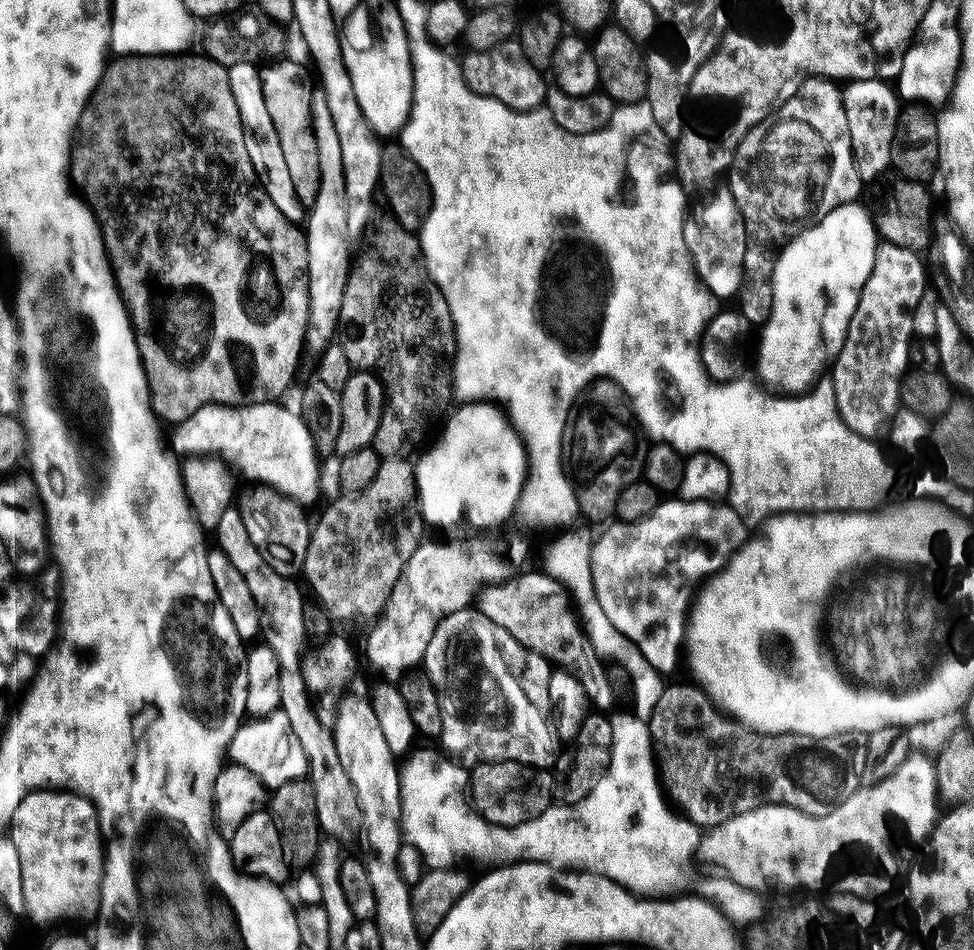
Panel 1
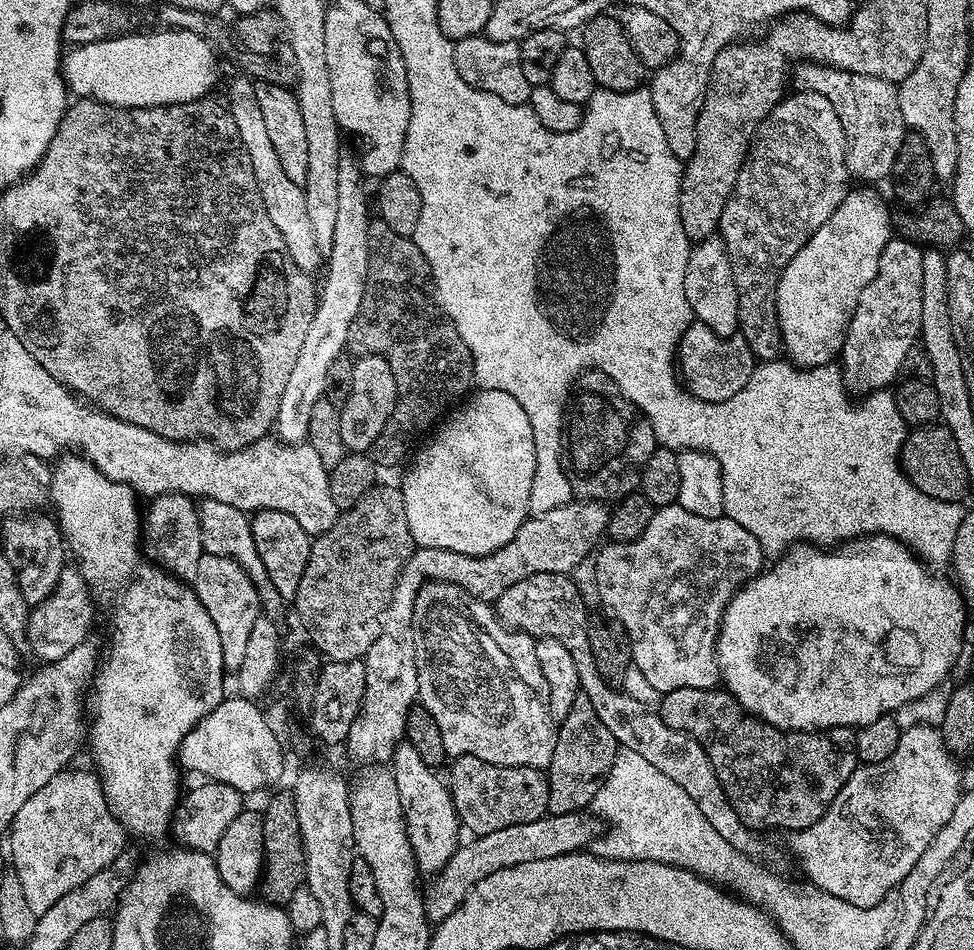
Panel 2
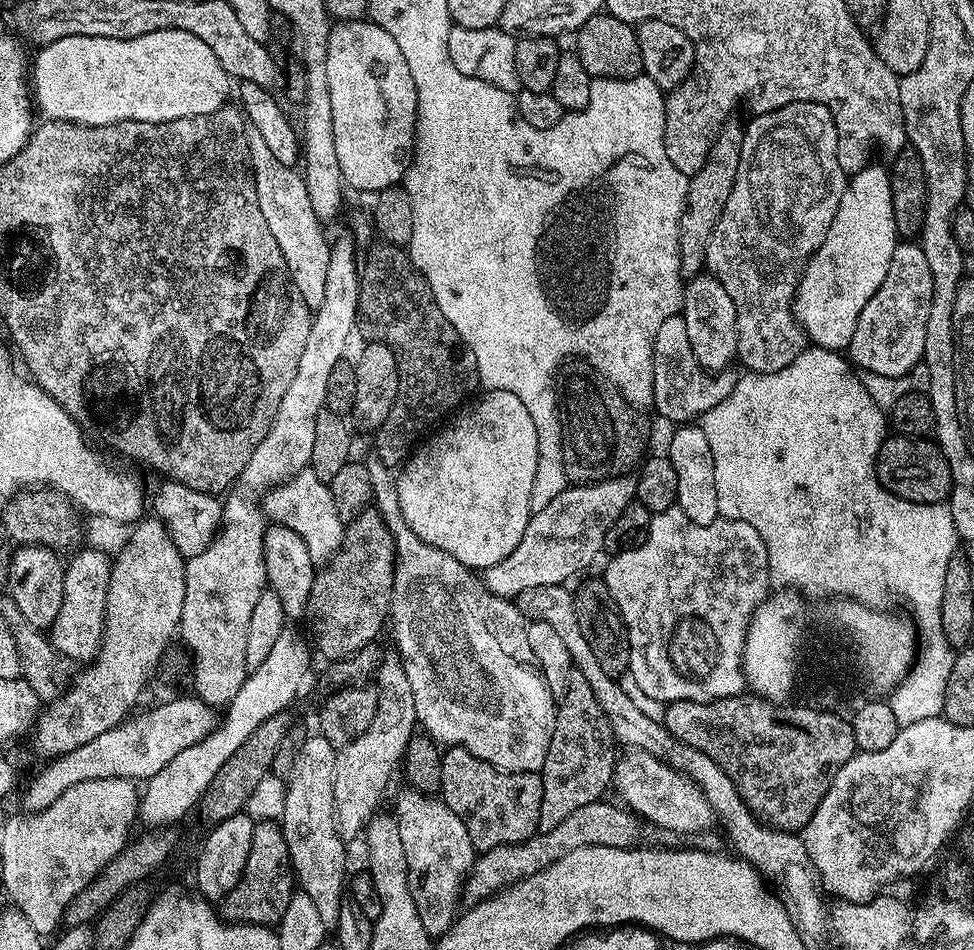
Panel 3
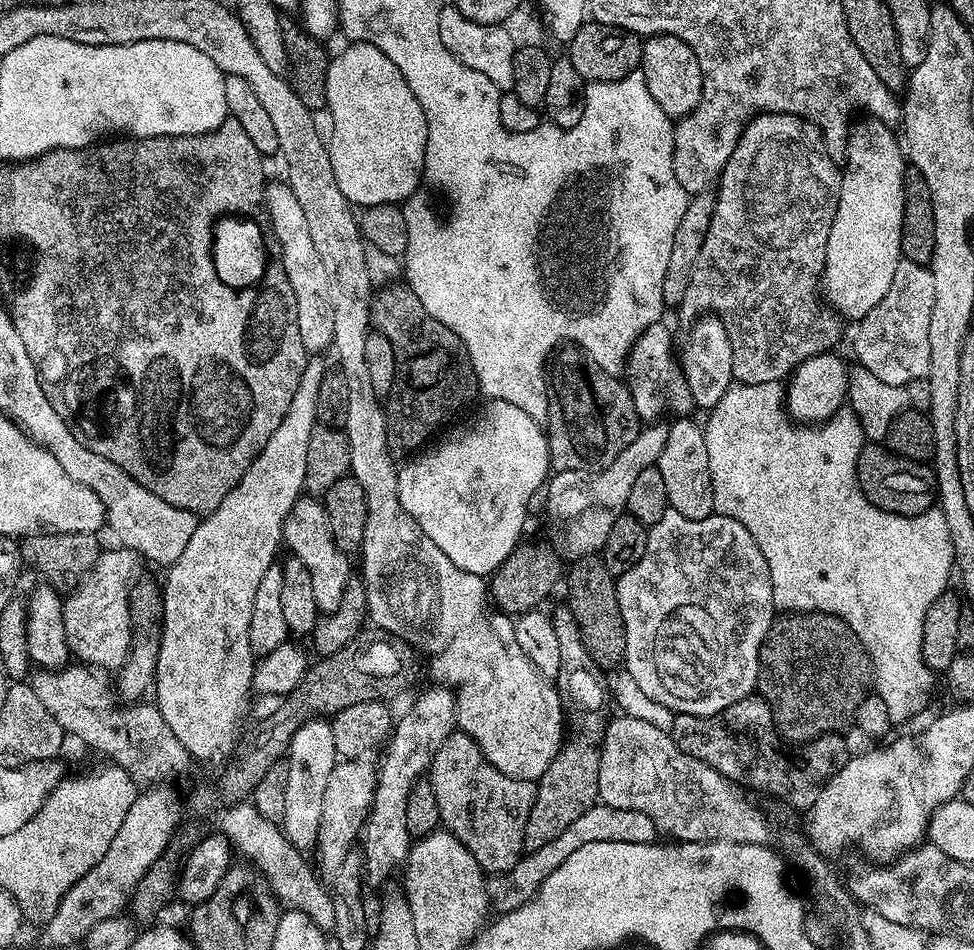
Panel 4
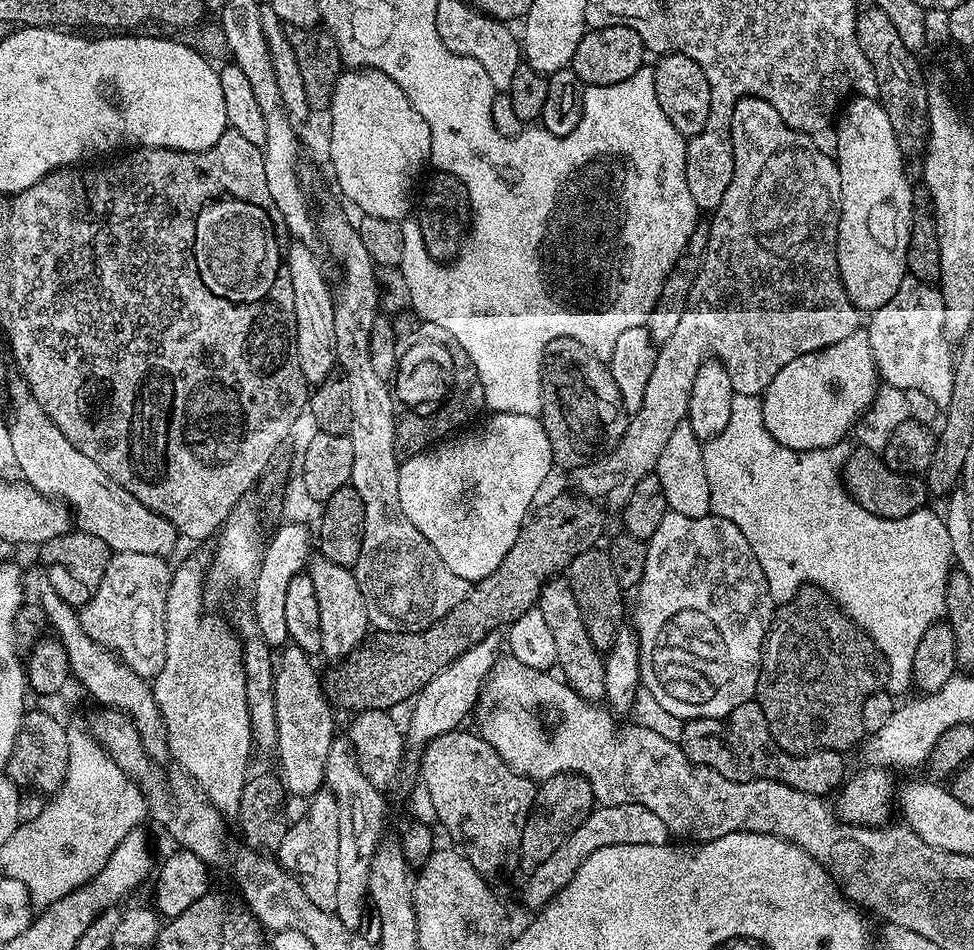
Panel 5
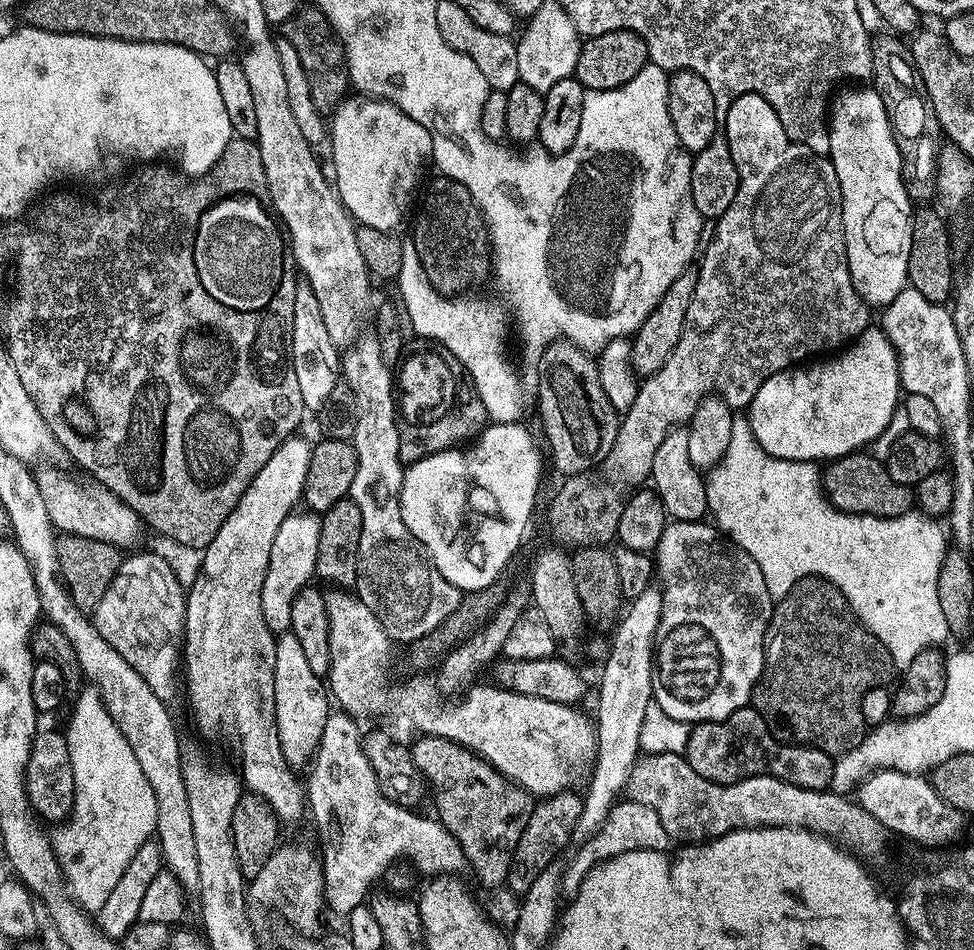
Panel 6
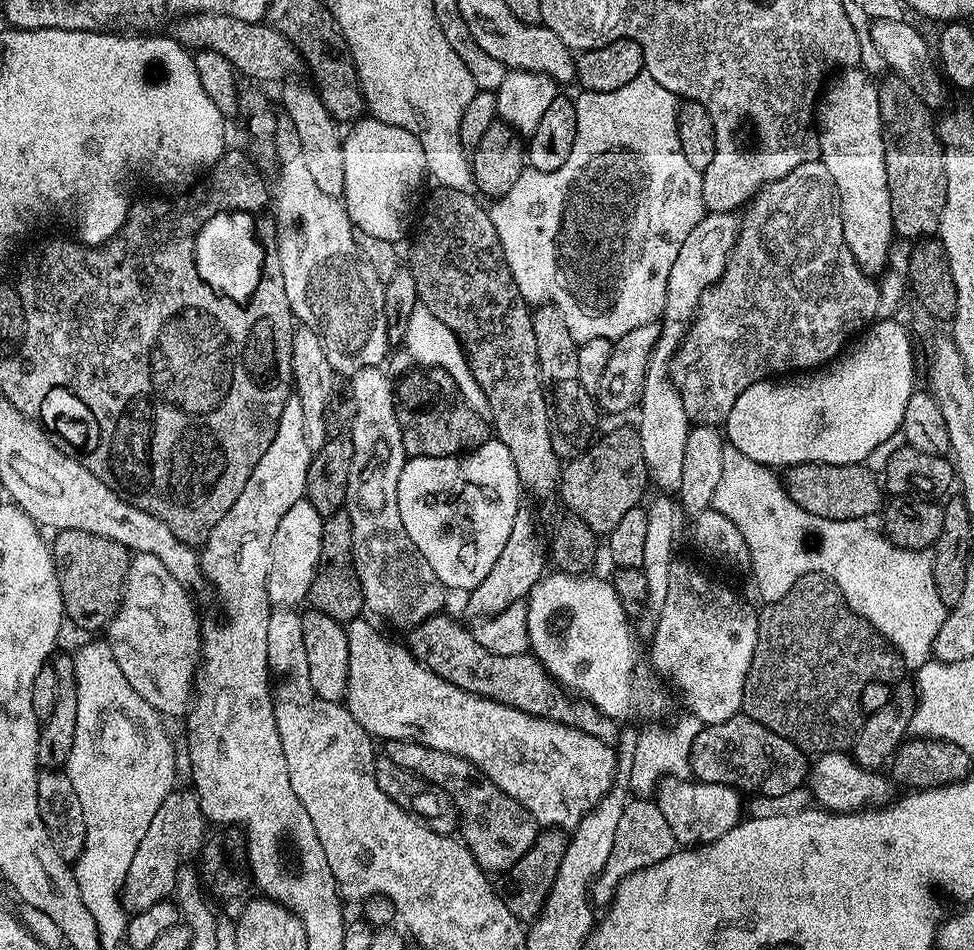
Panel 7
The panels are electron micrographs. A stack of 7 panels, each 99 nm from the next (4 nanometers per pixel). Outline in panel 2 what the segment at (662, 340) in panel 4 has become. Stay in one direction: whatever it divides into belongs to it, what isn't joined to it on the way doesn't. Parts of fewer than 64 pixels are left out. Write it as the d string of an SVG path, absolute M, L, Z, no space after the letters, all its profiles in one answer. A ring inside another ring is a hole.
M699 322L689 324L682 334L676 358L678 376L684 387L706 402L726 402L726 398L734 398L748 386L750 378L758 371L757 358L744 336L719 336L710 330L710 326Z

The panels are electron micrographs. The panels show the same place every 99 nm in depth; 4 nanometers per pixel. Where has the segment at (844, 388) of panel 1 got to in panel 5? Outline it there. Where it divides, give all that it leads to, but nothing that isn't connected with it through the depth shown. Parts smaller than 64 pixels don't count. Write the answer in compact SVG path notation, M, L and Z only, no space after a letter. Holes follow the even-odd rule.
M905 275L904 281L898 286L898 294L894 294L890 302L886 302L867 317L866 331L879 379L885 385L901 389L922 390L922 394L934 398L934 402L941 410L947 409L947 404L953 403L952 391L956 376L954 356L952 360L951 354L948 353L949 341L944 339L944 299L940 297L939 287Z

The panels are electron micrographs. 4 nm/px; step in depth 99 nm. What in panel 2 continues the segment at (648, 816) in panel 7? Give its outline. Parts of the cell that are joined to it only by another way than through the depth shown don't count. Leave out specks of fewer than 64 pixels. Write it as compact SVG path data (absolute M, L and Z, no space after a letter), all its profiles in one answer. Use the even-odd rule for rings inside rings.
M567 812L557 816L544 815L534 822L522 822L518 826L506 826L502 830L494 830L494 834L477 836L461 843L450 862L423 889L424 916L429 925L442 923L454 910L462 906L462 902L482 882L482 878L490 878L494 870L506 870L510 866L522 866L522 862L538 862L542 858L558 858L562 854L579 852L587 849L602 830L601 823L595 815L583 812Z

